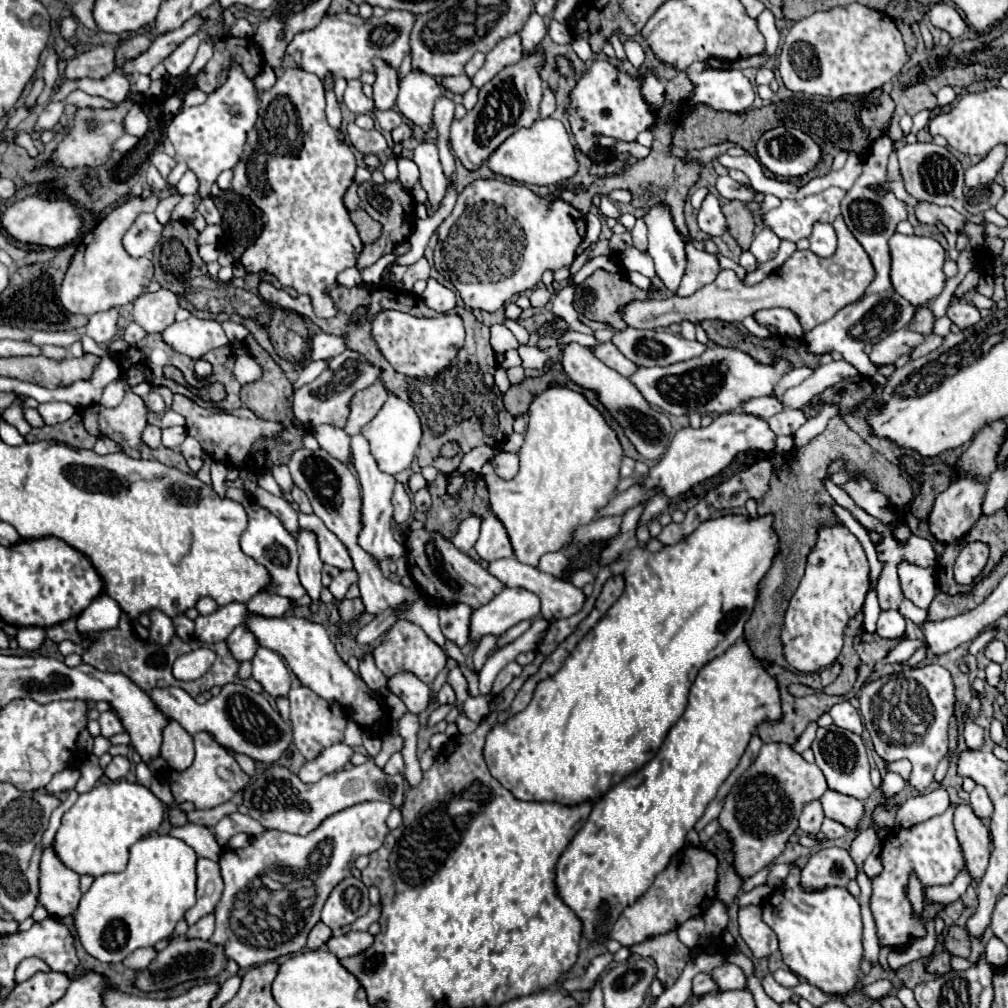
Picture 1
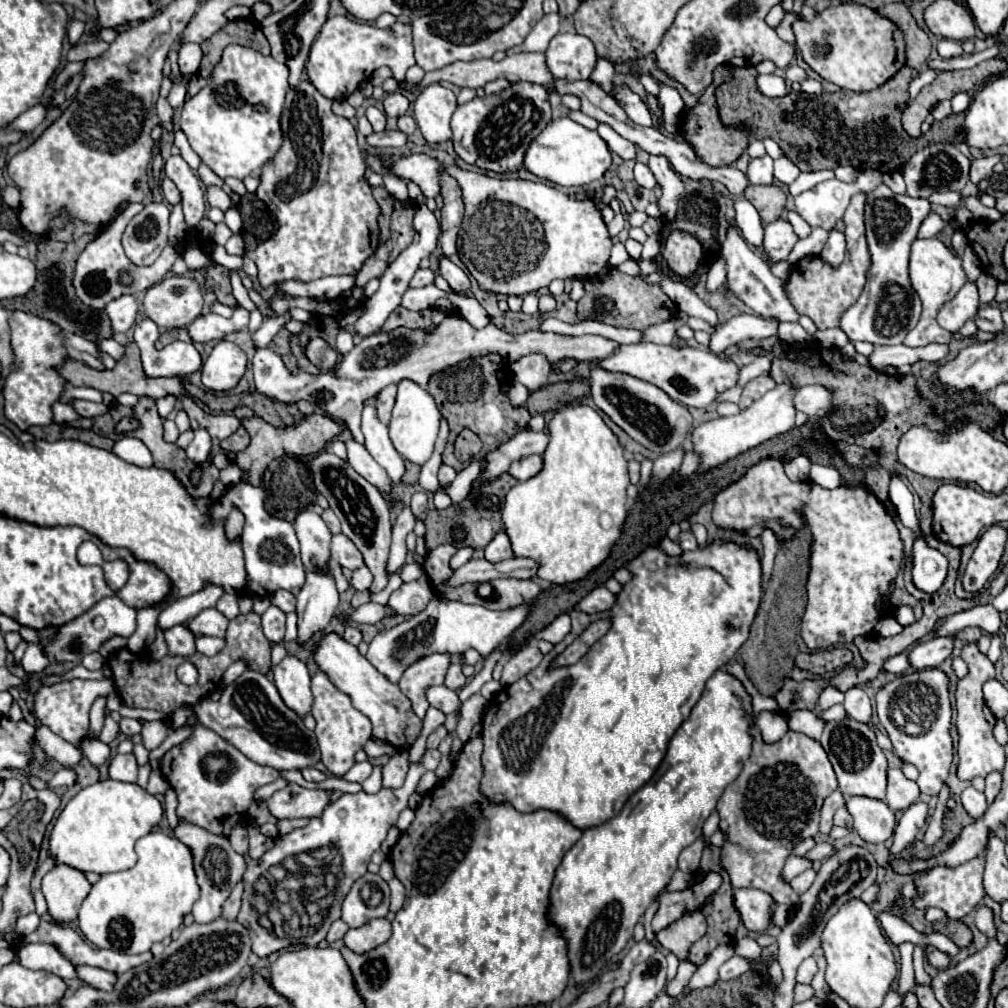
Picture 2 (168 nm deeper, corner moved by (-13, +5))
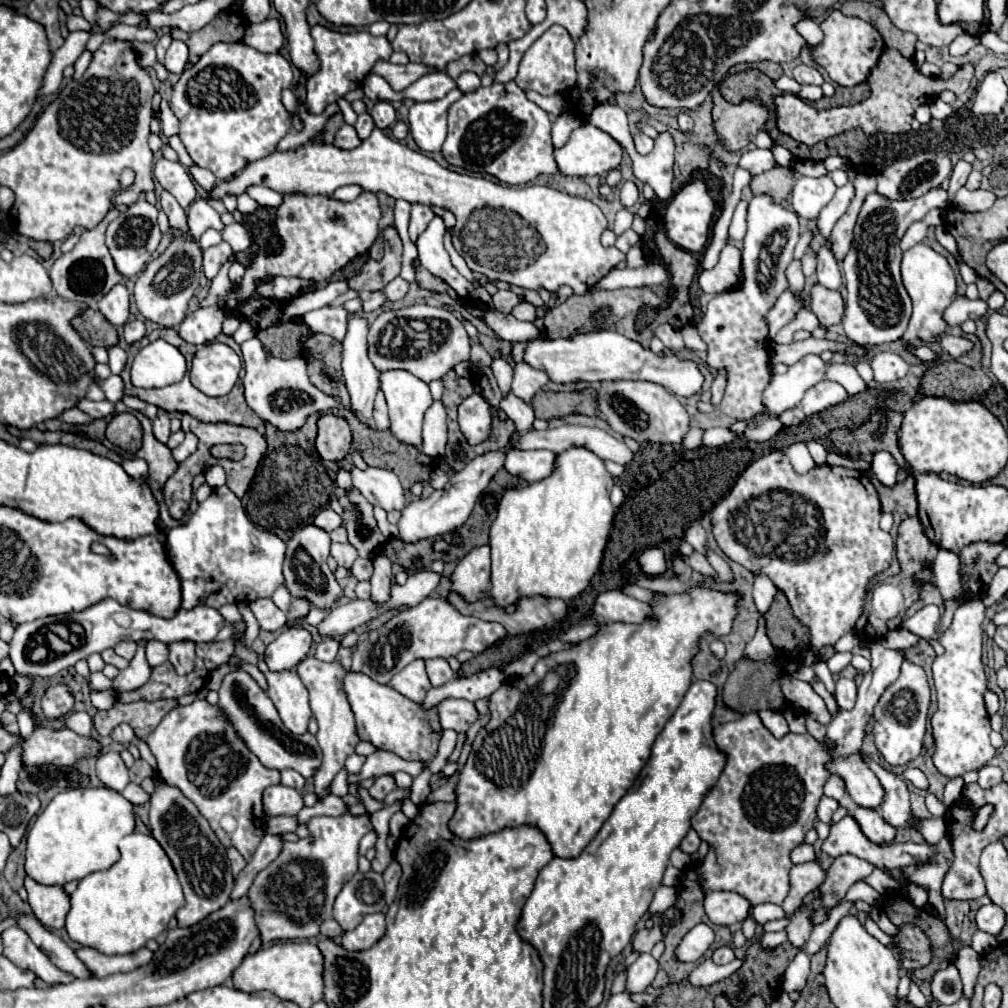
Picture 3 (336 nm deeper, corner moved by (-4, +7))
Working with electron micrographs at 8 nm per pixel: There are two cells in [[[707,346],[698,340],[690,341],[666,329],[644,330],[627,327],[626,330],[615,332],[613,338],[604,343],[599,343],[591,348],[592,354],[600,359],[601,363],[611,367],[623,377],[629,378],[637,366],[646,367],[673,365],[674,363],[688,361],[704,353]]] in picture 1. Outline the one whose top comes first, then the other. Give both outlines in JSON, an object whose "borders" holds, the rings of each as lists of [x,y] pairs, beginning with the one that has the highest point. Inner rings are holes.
{"borders":[[[[627,327],[626,330],[615,332],[611,341],[618,347],[619,351],[624,354],[627,359],[633,361],[636,366],[660,366],[673,365],[674,363],[688,361],[693,357],[698,357],[704,353],[707,346],[699,343],[698,340],[690,341],[684,339],[675,333],[666,329],[661,330],[644,330],[635,329],[635,327]]],[[[611,340],[599,343],[591,350],[592,354],[600,359],[601,363],[605,363],[606,366],[611,367],[612,370],[620,373],[623,377],[629,378],[632,372],[636,371],[635,363],[627,359]]]]}

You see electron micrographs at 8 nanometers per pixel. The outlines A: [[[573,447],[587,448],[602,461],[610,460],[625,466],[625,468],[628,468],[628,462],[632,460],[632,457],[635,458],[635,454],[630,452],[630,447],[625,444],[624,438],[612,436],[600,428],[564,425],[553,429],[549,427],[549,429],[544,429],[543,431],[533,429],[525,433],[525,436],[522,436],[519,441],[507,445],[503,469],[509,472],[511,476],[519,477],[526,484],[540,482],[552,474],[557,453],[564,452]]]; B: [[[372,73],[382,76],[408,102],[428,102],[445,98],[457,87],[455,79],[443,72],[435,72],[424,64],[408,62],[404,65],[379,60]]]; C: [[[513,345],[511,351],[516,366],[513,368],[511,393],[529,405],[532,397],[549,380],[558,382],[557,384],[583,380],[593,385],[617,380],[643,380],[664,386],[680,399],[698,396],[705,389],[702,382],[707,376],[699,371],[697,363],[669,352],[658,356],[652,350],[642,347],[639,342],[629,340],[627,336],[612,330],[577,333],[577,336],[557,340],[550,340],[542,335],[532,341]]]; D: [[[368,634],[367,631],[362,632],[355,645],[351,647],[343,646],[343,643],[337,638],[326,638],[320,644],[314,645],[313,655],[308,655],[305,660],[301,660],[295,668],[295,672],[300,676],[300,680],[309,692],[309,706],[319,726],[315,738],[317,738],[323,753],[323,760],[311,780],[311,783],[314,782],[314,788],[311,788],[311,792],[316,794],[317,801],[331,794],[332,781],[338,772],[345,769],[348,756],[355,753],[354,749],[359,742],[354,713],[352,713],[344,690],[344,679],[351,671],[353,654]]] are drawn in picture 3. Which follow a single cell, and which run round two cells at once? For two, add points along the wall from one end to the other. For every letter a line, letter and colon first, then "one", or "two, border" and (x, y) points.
A: two, border (512, 443), (514, 447), (519, 449), (544, 448), (557, 452)
B: two, border (434, 72), (431, 71), (422, 75), (400, 91)
C: two, border (527, 342), (523, 348), (522, 359), (530, 366), (544, 370), (549, 379)
D: two, border (340, 642), (336, 655), (330, 662), (321, 661), (312, 656)

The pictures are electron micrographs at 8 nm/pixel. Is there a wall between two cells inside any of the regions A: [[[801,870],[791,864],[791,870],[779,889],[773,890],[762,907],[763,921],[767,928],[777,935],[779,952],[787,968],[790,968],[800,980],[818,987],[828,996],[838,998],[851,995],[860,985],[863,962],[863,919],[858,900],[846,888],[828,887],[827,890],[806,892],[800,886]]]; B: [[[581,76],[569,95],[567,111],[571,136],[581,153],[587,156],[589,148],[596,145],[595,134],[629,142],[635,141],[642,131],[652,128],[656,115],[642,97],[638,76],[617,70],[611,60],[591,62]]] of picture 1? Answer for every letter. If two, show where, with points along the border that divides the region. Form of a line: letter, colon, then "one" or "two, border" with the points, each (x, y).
A: one
B: one

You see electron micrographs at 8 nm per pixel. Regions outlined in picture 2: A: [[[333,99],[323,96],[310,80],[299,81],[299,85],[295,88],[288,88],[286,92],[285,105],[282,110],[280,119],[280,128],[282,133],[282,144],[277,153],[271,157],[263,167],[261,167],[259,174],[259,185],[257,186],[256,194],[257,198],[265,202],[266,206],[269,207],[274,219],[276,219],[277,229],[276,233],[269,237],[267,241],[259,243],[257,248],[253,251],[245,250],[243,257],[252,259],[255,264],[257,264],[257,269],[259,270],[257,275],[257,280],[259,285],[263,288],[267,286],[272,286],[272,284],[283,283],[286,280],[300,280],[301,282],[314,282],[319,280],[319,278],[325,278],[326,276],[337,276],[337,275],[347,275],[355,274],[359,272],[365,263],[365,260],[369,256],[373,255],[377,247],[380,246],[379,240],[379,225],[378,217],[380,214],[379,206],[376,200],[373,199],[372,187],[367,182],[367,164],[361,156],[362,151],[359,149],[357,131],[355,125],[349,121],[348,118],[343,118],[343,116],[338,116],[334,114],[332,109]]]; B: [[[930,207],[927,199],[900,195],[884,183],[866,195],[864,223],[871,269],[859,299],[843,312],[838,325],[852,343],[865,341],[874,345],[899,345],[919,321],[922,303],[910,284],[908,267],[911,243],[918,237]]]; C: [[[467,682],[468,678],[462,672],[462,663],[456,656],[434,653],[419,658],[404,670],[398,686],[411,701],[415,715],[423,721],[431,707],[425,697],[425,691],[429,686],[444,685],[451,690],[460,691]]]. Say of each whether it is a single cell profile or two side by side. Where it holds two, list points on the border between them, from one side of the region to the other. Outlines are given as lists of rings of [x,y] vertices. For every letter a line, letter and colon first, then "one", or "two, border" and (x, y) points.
A: one
B: one
C: two, border (452, 657), (444, 675), (444, 684)

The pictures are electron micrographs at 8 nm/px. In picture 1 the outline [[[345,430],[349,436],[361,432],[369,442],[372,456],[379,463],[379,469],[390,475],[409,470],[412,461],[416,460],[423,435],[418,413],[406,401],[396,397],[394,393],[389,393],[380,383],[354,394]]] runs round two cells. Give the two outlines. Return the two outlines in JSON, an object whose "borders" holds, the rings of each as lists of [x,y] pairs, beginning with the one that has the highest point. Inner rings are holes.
{"borders":[[[[380,383],[355,393],[351,401],[349,417],[345,428],[347,435],[352,436],[361,432],[362,427],[376,417],[378,411],[382,409],[382,405],[386,402],[388,394],[389,392],[386,390],[386,387]]],[[[389,393],[382,409],[376,417],[361,429],[361,434],[369,442],[372,456],[379,463],[379,469],[390,475],[409,470],[412,461],[416,460],[417,450],[423,435],[418,413],[406,401]]]]}

